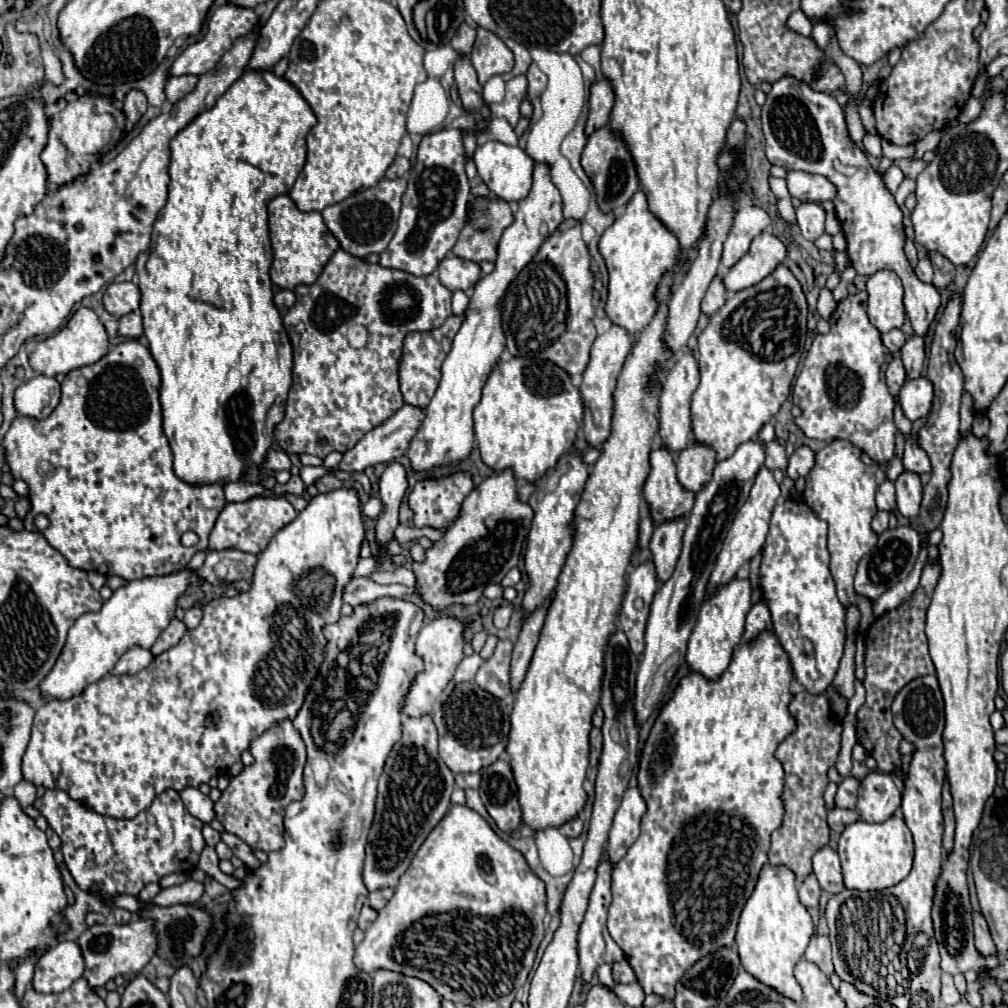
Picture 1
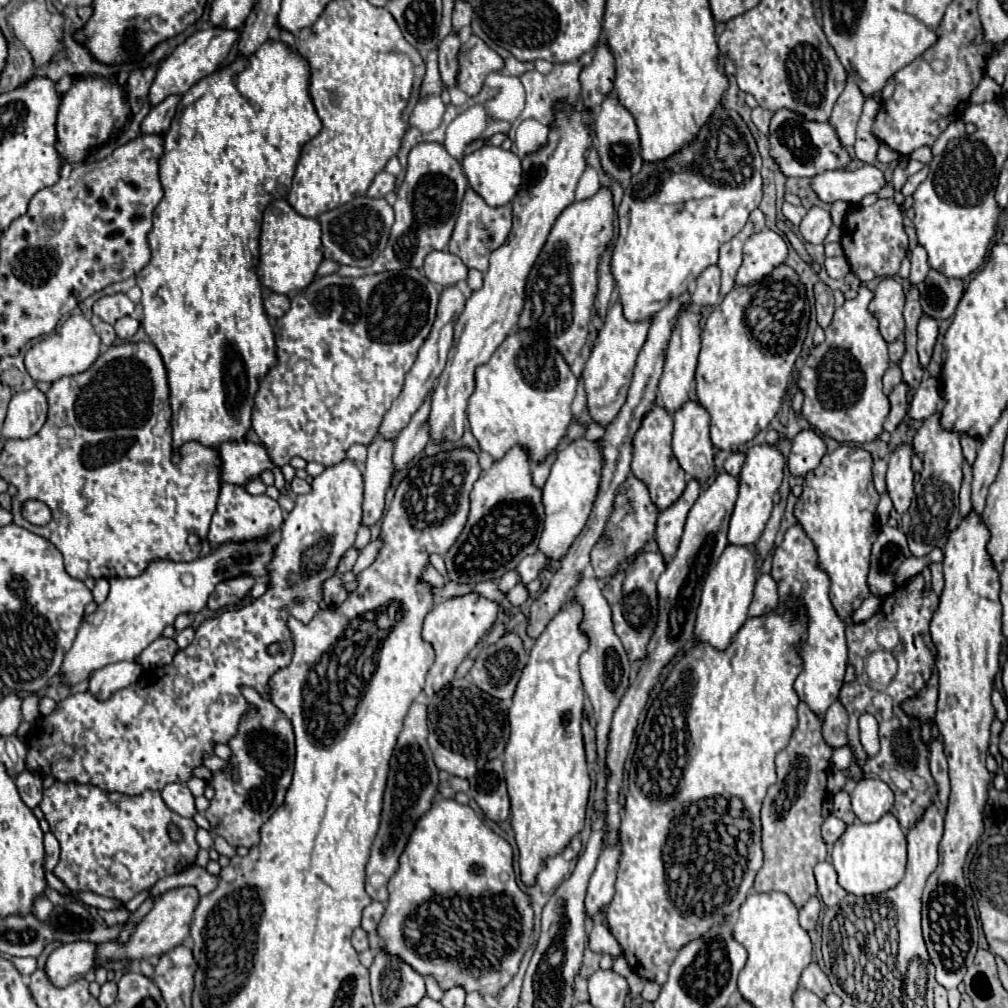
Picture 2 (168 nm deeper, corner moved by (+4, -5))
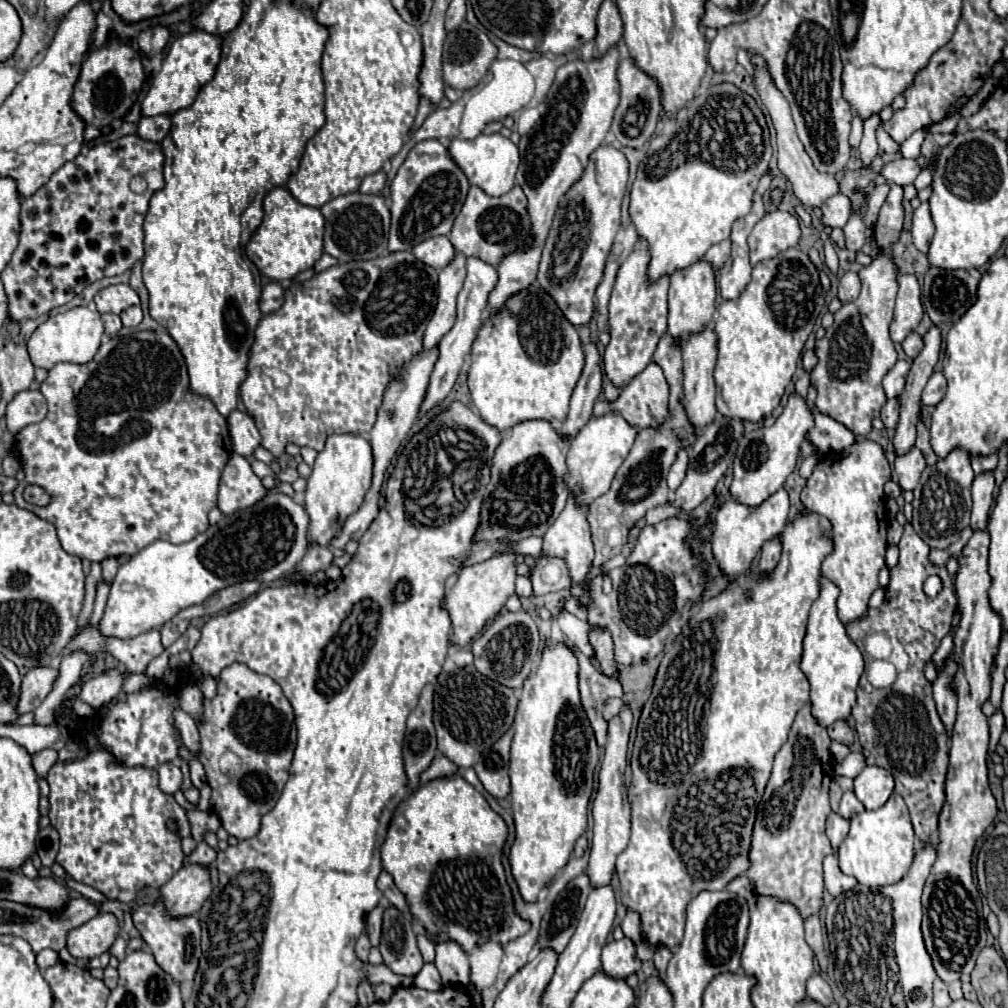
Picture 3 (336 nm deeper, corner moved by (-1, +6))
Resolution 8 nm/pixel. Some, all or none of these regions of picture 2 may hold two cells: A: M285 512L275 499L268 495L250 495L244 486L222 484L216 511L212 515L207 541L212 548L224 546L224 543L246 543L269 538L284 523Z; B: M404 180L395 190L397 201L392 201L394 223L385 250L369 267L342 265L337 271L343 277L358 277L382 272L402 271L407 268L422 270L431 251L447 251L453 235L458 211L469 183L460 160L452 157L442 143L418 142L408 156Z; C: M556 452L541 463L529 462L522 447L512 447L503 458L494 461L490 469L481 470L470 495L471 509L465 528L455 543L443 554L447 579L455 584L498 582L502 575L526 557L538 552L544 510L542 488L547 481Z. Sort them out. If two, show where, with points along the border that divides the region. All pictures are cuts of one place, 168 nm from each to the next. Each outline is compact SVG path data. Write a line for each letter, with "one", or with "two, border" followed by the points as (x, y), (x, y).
A: one
B: one
C: two, border (531, 463), (529, 465), (531, 481), (541, 489)

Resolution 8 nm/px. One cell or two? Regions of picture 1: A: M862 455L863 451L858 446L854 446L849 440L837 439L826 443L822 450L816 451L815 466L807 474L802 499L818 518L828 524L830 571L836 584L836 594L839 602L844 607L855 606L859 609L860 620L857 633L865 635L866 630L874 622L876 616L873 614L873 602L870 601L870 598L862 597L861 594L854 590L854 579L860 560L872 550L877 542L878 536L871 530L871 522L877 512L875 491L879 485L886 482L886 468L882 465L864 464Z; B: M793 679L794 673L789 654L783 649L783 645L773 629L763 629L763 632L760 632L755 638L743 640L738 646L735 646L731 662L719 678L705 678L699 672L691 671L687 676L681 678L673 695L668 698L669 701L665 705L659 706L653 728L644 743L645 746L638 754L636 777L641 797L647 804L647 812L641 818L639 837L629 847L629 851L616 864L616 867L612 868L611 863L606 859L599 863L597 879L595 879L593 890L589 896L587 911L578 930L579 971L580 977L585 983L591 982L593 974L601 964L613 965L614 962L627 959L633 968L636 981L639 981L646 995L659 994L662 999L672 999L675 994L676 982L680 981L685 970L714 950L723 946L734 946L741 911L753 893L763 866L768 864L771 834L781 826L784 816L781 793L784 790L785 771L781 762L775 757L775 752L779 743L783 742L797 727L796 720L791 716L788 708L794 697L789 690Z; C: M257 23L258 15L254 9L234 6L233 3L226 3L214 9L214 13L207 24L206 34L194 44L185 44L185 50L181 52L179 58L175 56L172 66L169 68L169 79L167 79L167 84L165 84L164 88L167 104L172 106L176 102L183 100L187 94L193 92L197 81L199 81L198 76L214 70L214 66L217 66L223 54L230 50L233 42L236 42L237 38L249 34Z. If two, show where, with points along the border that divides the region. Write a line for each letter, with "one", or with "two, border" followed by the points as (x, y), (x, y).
A: one
B: two, border (613, 868), (606, 928), (625, 958)
C: two, border (169, 77), (184, 74), (192, 74), (197, 77)

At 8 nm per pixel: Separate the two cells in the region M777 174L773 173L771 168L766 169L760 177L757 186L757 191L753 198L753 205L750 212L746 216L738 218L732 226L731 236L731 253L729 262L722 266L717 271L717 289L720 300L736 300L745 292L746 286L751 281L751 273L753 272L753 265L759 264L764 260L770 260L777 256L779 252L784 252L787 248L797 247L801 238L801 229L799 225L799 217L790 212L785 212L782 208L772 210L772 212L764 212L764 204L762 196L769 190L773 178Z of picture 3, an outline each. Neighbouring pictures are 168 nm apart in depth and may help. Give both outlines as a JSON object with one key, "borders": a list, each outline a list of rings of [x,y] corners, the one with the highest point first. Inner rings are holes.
{"borders":[[[[771,168],[762,173],[753,198],[752,209],[747,212],[746,216],[738,218],[732,226],[731,236],[729,236],[731,240],[729,262],[718,269],[716,276],[720,300],[738,299],[751,281],[753,265],[749,258],[747,238],[754,225],[766,214],[762,196],[769,191],[776,175]]],[[[782,208],[764,215],[750,231],[747,238],[752,265],[770,260],[787,248],[797,247],[801,238],[799,217]]]]}

